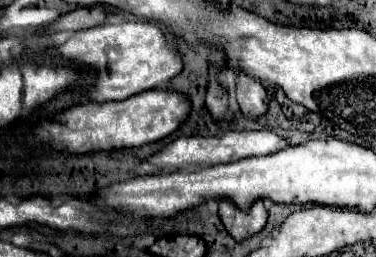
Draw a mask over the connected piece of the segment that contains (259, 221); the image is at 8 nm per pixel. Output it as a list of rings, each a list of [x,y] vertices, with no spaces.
[[[220,198],[218,200],[220,206],[220,218],[226,226],[226,230],[236,238],[236,240],[244,240],[256,232],[260,232],[266,224],[266,208],[262,204],[262,200],[256,200],[246,212],[242,212],[232,200],[228,198]]]

